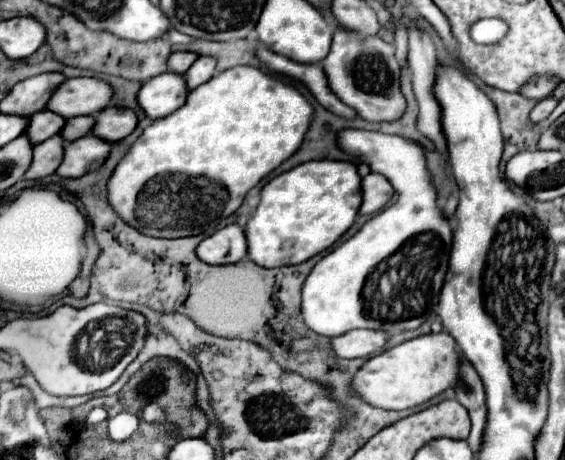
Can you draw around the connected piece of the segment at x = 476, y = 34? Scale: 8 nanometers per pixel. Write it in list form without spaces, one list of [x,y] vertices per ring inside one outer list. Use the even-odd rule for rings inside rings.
[[[490,18],[490,20],[478,20],[474,22],[474,26],[470,26],[470,38],[476,44],[494,44],[498,42],[504,34],[508,32],[506,24],[498,18]]]

